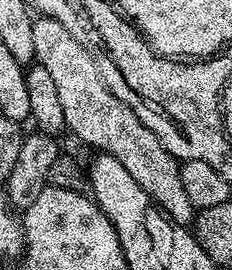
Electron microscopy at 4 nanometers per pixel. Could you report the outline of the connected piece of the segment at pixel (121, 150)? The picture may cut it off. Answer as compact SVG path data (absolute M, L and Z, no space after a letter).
M45 16L34 19L33 42L36 61L46 67L57 86L58 99L61 100L65 128L93 150L114 155L126 172L134 178L134 183L150 195L153 203L171 217L176 225L185 227L193 224L198 212L186 195L180 178L181 162L134 115L134 111L114 91L110 91L107 81L101 75L95 56L82 45L81 38L73 34L70 27L58 20Z

